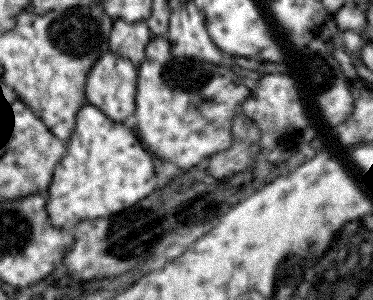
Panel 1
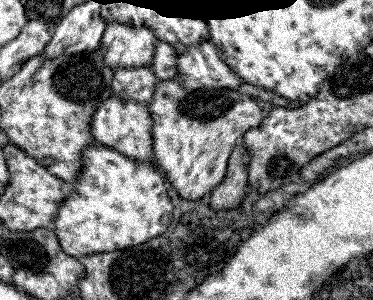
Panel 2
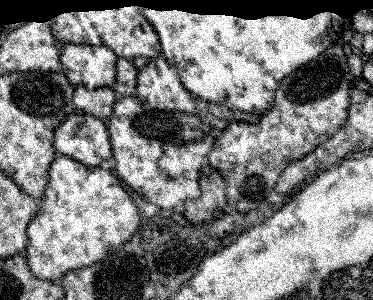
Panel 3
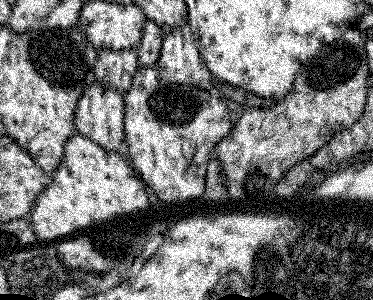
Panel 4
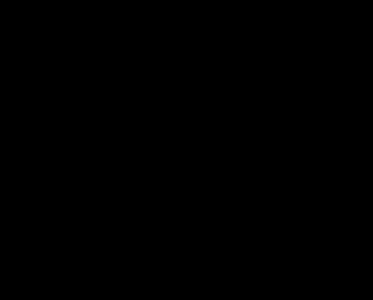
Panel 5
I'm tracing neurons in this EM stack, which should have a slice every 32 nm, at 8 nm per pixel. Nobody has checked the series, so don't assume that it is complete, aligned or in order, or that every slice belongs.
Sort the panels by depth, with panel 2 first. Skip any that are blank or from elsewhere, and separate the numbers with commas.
2, 4, 1, 3

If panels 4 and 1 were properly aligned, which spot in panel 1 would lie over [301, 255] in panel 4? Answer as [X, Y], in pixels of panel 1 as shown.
[319, 265]

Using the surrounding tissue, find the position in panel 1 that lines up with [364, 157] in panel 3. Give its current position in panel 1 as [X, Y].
[358, 149]

